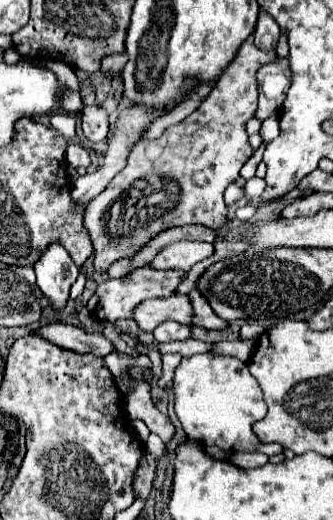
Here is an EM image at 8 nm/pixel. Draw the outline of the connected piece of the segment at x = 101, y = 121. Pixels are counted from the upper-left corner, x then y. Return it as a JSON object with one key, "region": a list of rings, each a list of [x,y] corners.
{"region":[[[86,106],[82,110],[82,130],[86,140],[102,142],[108,136],[108,112],[102,106]]]}

